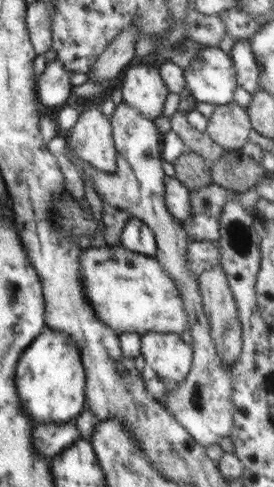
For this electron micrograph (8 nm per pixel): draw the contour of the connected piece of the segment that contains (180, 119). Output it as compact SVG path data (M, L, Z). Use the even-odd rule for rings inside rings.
M177 111L171 116L171 130L176 132L189 152L201 156L211 164L221 158L226 150L213 142L206 132L200 132L187 121L186 113Z

